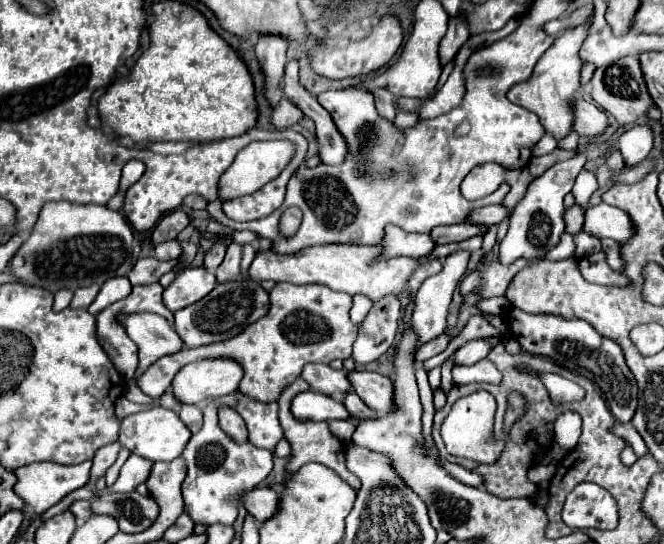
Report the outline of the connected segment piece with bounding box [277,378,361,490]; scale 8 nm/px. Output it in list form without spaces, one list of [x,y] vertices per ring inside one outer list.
[[[299,378],[299,380],[295,380],[293,384],[289,384],[287,388],[283,388],[283,392],[281,392],[279,400],[277,400],[277,404],[279,404],[279,420],[281,420],[281,426],[283,426],[285,438],[289,440],[289,444],[291,444],[291,448],[293,448],[291,458],[297,460],[297,470],[299,470],[303,464],[307,464],[307,462],[327,464],[327,466],[333,468],[347,484],[351,484],[355,490],[359,490],[359,488],[361,488],[359,478],[357,478],[355,474],[347,472],[347,468],[345,468],[345,444],[331,434],[327,422],[299,422],[299,420],[293,418],[293,414],[291,414],[291,410],[289,410],[291,400],[293,400],[295,394],[299,394],[299,392],[303,392],[303,390],[309,390],[309,384],[307,384],[303,378]]]

